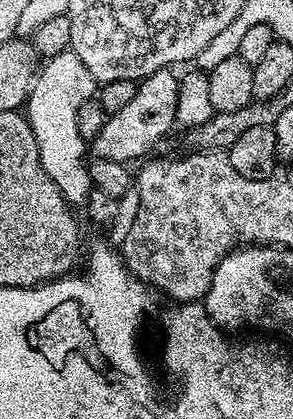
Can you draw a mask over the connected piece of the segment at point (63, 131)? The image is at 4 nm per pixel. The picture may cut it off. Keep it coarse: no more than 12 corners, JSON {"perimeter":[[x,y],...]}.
{"perimeter":[[75,52],[37,69],[24,105],[44,174],[71,206],[92,191]]}

